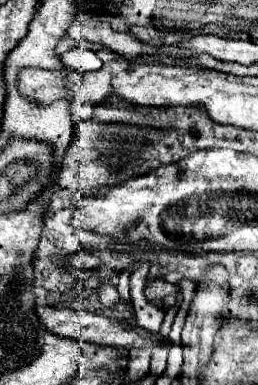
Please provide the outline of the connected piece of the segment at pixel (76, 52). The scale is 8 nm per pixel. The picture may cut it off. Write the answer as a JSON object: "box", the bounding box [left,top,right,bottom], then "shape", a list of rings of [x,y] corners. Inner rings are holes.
{"box":[61,45,103,73],"shape":[[[77,45],[75,49],[69,49],[67,53],[63,53],[61,59],[65,61],[65,65],[69,65],[69,57],[81,57],[81,69],[79,71],[83,71],[83,73],[97,71],[103,65],[103,61],[97,57],[97,53],[85,45]]]}

